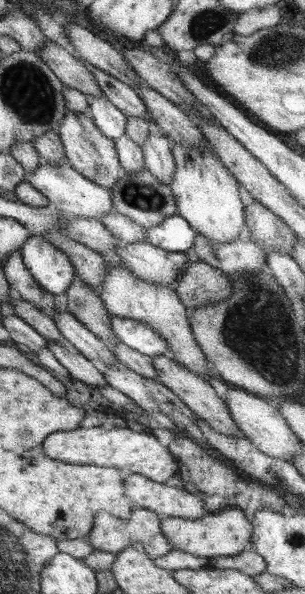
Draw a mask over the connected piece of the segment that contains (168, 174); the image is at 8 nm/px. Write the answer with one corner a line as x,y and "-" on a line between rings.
153,129
142,142
144,168
149,169
161,183
169,184
175,173
175,163
170,150
170,140

